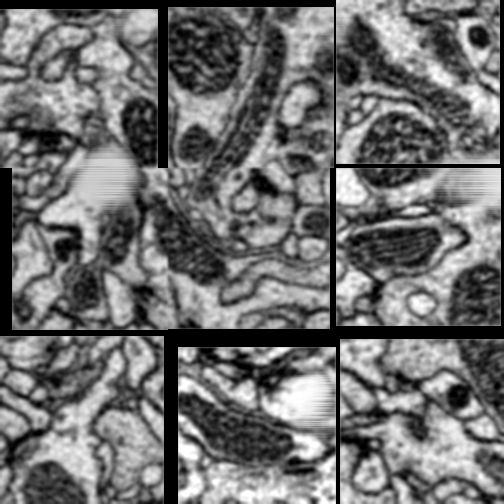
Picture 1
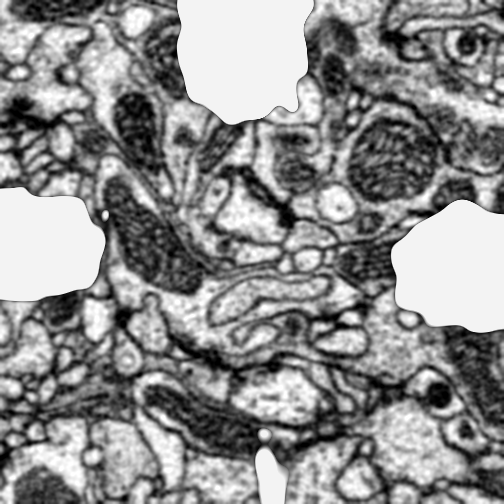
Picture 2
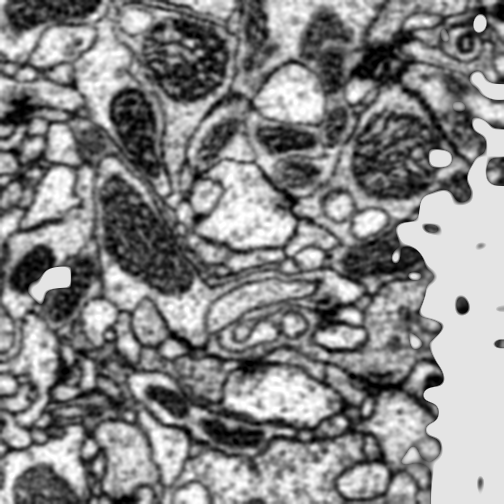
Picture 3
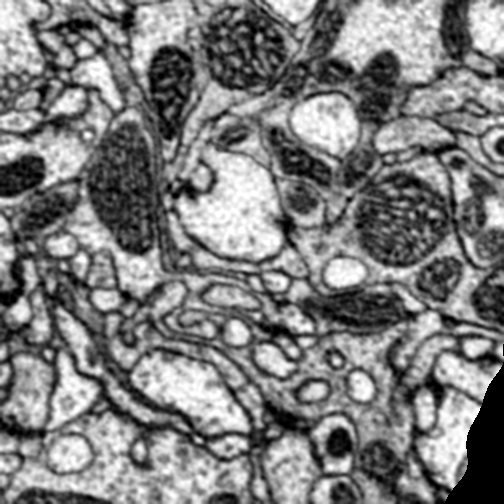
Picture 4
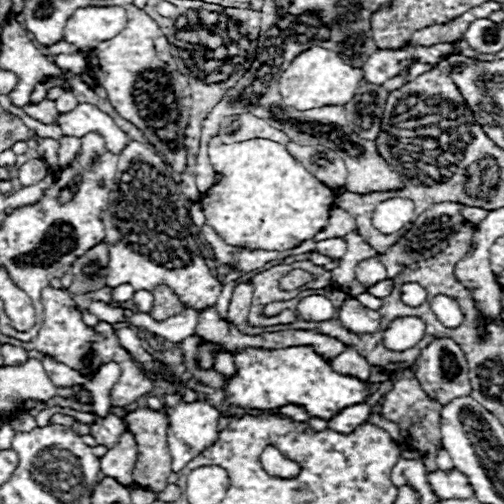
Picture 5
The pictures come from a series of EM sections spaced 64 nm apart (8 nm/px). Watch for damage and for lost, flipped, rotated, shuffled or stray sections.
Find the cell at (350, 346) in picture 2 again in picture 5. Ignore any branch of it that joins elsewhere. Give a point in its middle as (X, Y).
(355, 317)

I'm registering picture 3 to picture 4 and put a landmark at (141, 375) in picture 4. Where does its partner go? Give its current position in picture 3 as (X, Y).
(225, 399)

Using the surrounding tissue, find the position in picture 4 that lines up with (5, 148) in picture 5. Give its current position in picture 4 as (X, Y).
(12, 65)

